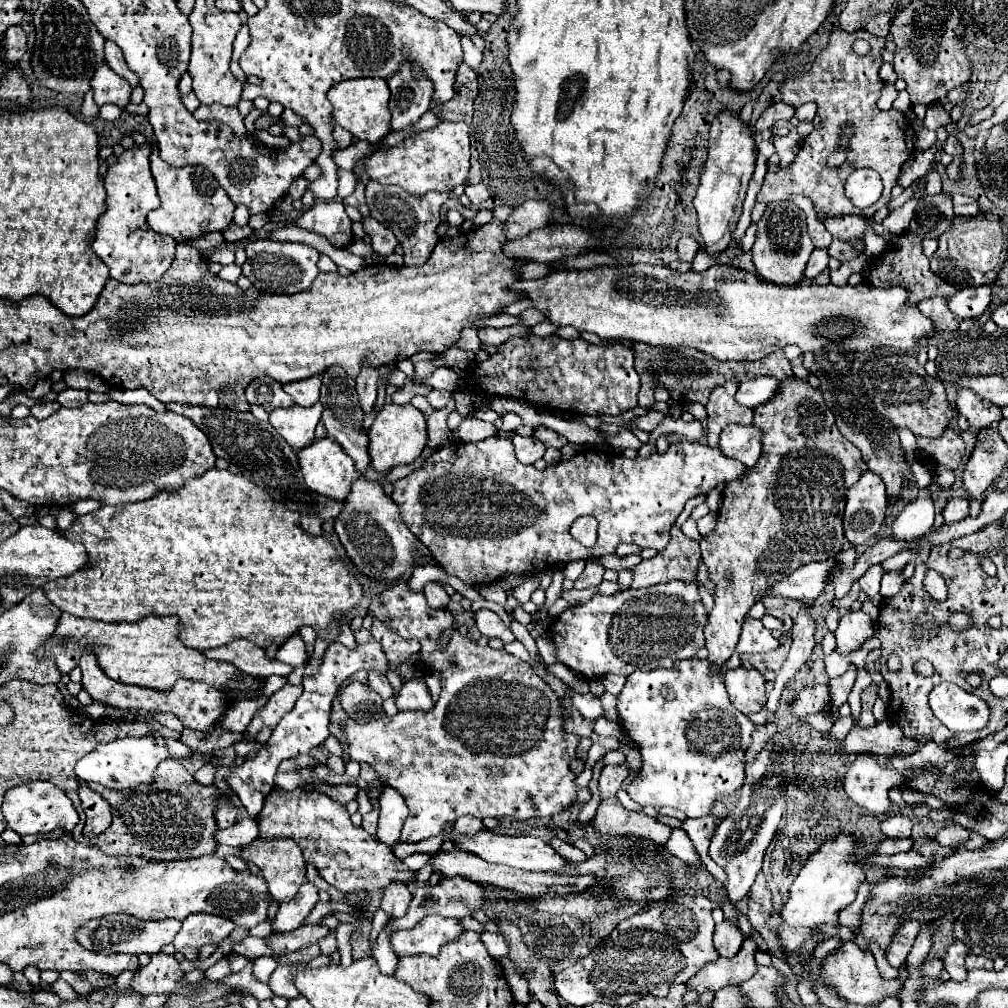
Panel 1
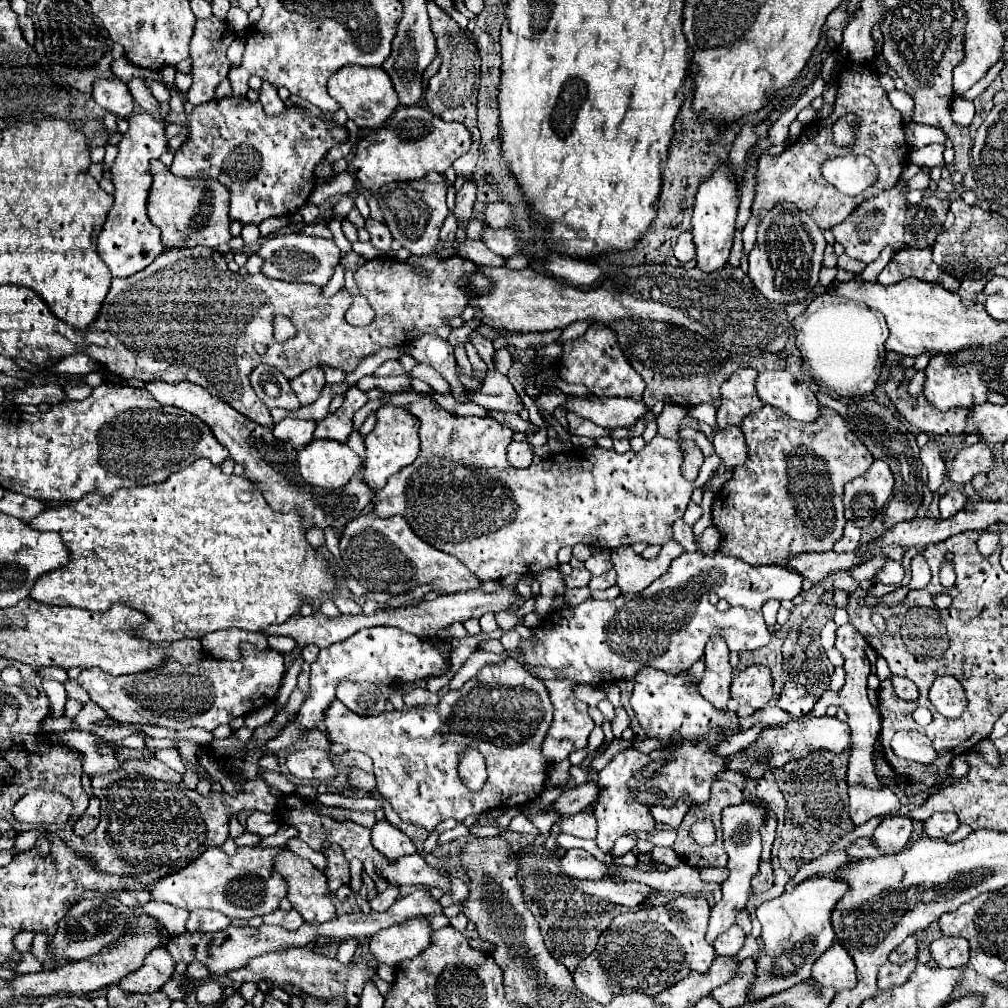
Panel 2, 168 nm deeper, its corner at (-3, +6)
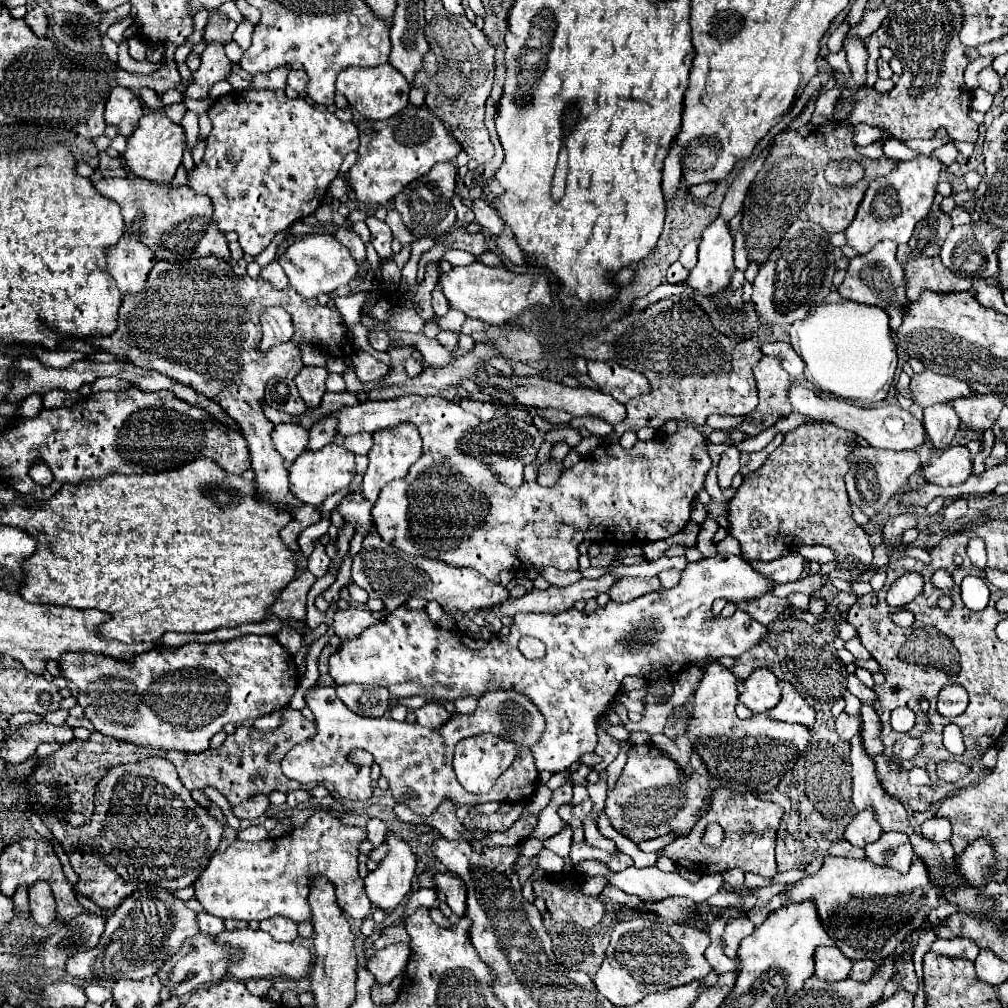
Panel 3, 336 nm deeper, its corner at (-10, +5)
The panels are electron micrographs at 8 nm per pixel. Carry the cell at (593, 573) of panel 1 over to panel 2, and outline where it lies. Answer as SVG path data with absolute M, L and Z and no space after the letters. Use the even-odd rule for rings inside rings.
M574 569L570 575L564 575L566 587L586 587L590 581L590 571L586 569Z

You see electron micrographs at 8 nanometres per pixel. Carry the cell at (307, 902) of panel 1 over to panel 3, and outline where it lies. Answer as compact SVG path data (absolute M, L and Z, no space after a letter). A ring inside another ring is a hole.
M275 916L275 918L263 920L259 924L259 928L269 932L279 942L295 942L297 940L297 922L291 922L289 918Z

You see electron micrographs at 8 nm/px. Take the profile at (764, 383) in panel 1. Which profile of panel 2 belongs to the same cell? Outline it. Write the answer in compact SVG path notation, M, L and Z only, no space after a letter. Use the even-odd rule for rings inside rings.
M766 371L756 379L758 397L762 403L782 409L796 421L810 423L820 415L820 403L808 383L800 383L788 371Z

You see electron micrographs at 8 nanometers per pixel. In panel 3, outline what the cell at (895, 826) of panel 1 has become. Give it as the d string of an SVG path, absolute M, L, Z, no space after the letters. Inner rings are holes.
M883 832L877 842L865 846L867 858L879 866L889 866L897 872L907 872L913 860L913 846L903 832Z

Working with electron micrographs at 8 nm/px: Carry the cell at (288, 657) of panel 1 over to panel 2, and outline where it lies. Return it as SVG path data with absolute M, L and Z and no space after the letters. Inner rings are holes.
M250 643L240 645L242 657L238 661L224 661L214 659L212 655L204 653L200 659L200 665L186 665L186 673L160 673L160 671L146 671L144 677L110 677L108 673L102 673L102 669L86 669L78 675L80 687L90 695L90 701L96 703L106 711L106 717L116 719L118 723L130 723L130 725L160 725L166 729L190 729L190 727L202 727L206 731L214 731L218 725L230 723L234 717L248 715L256 709L262 709L264 705L270 705L276 701L276 693L280 689L286 665L282 653L274 649L256 649Z

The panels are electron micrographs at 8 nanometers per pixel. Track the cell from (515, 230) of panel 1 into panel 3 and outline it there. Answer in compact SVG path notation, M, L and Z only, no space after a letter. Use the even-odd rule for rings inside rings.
M483 198L473 200L473 212L475 212L475 220L481 224L485 232L489 232L491 236L499 236L503 232L503 220L499 212L493 206L489 206L487 200Z

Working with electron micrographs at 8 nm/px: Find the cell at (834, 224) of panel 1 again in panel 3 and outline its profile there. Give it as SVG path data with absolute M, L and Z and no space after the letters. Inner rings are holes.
M919 156L917 160L901 162L901 166L897 166L897 172L889 174L889 178L877 178L875 182L871 182L865 192L865 198L861 200L855 220L845 230L847 244L859 254L871 252L871 248L881 240L907 244L915 224L921 218L925 218L925 214L933 204L939 172L941 172L941 162L937 158Z

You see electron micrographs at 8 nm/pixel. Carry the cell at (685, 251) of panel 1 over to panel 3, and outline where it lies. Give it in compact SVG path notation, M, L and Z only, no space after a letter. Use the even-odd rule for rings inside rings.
M693 240L693 242L689 242L683 250L681 250L681 256L679 256L679 262L687 268L687 270L691 270L695 264L697 264L697 240Z

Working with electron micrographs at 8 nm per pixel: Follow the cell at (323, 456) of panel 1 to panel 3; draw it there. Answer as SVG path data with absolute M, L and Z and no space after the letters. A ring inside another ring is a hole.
M329 444L321 450L305 450L301 458L297 458L289 466L289 482L291 482L291 492L305 504L311 506L321 506L321 502L335 494L337 490L343 490L351 484L355 476L355 456L337 444Z

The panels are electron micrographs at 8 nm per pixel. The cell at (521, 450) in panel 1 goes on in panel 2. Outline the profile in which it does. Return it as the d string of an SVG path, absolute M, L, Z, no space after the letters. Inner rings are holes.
M514 441L508 447L508 461L516 469L526 469L532 463L532 457L534 457L534 453L532 453L532 449L530 449L528 443L516 443Z

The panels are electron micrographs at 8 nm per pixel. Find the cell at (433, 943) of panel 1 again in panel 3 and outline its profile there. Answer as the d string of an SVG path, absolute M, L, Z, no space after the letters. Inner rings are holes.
M397 942L397 944L385 946L383 950L377 950L369 958L367 970L377 978L379 984L389 984L395 976L405 972L409 954L411 954L411 946L409 944Z

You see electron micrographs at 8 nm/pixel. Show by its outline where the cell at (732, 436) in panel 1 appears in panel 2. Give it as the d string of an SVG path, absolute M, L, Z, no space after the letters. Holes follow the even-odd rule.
M726 427L714 435L714 449L718 457L722 459L722 465L732 469L738 465L744 465L748 459L744 433L738 427Z

